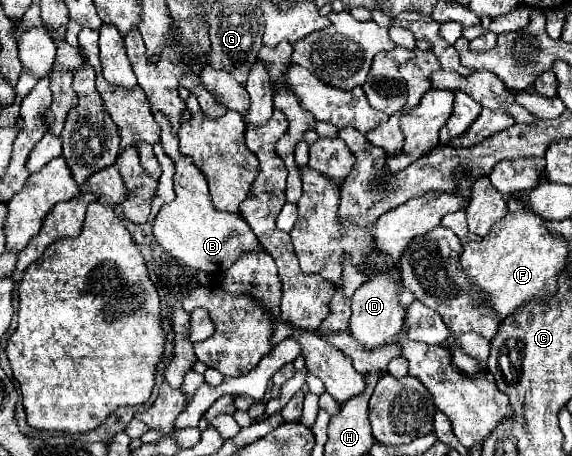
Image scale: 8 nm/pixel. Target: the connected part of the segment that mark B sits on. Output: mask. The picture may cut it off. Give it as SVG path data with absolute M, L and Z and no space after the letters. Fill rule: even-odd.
M155 114L155 122L161 126L161 144L165 154L175 162L175 200L165 204L153 222L153 234L157 242L165 248L165 252L173 254L179 262L195 268L207 270L211 274L219 270L227 270L239 254L245 250L259 250L259 242L249 228L249 224L241 218L241 214L227 214L215 210L211 204L211 194L207 190L207 180L191 162L191 158L179 152L179 138L171 134L171 126L167 126L167 118L163 114Z

